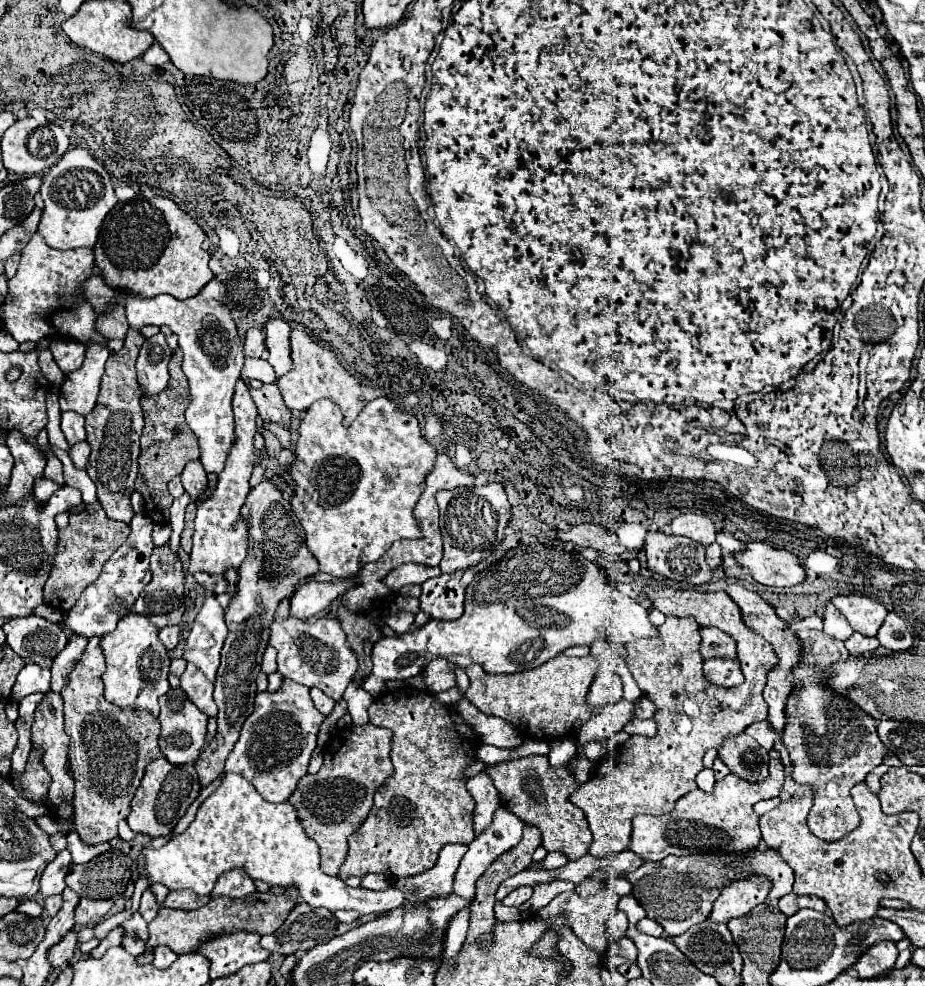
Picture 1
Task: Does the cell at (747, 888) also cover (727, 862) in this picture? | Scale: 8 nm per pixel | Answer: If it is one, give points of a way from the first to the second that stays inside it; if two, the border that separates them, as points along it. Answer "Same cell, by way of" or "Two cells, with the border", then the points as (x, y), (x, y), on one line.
Two cells, with the border (712, 907), (724, 887), (727, 887), (730, 883), (747, 879), (753, 874), (768, 878), (772, 882), (772, 888)

